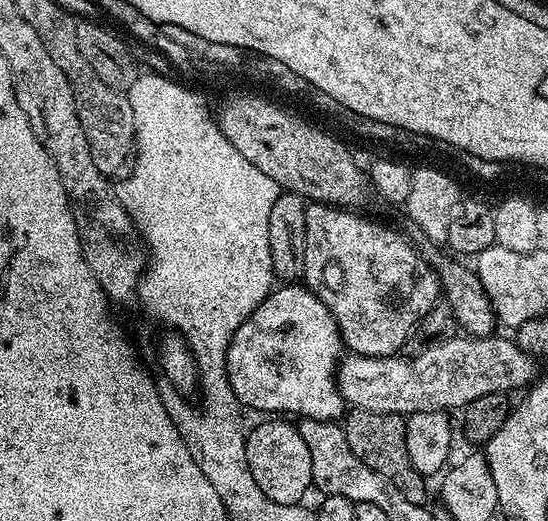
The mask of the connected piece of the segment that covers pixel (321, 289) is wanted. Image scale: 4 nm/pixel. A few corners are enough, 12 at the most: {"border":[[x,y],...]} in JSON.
{"border":[[311,203],[303,281],[344,346],[392,357],[438,304],[395,229]]}

